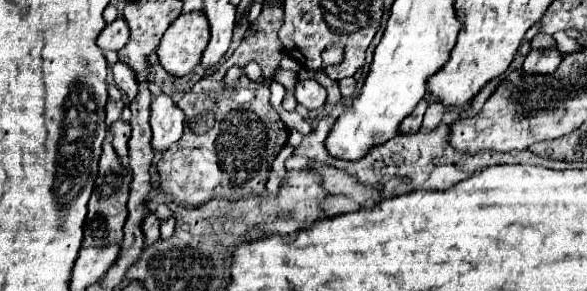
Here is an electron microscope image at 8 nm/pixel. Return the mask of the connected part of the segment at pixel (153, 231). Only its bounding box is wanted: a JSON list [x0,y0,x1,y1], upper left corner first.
[143,214,161,244]

